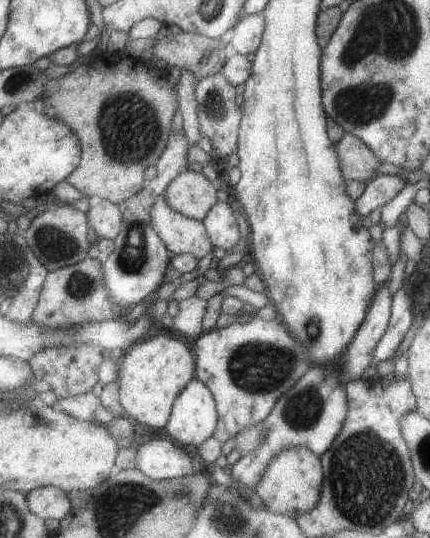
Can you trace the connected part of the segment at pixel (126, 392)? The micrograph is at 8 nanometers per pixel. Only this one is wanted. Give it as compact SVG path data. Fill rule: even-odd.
M158 334L146 341L134 342L129 353L123 355L119 362L119 398L124 411L152 434L163 434L170 419L174 400L195 377L196 361L192 350L184 341L170 335Z

